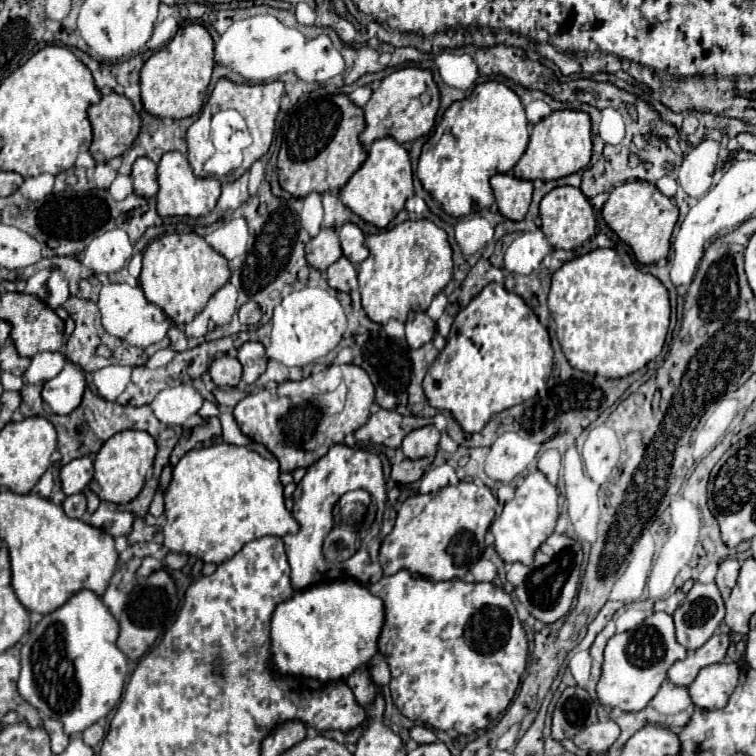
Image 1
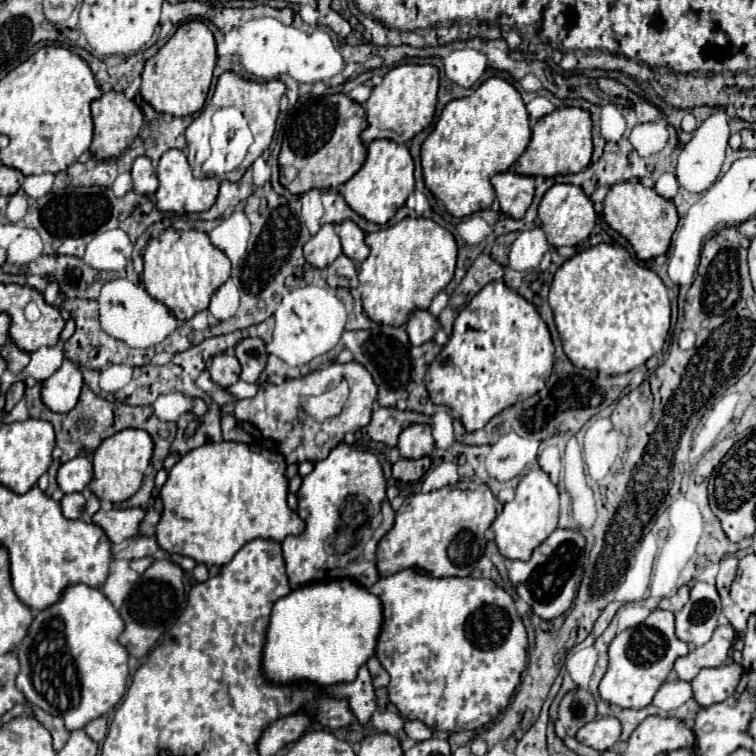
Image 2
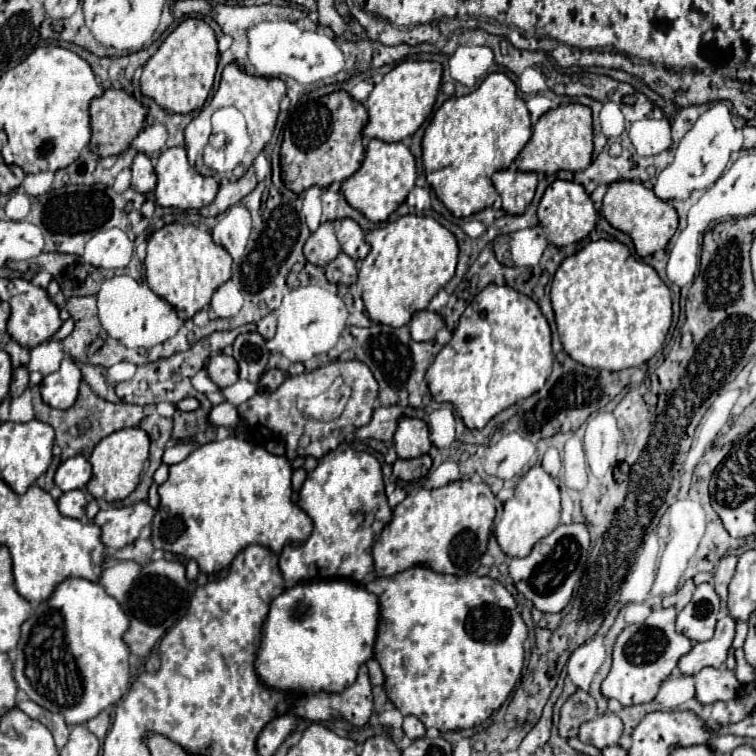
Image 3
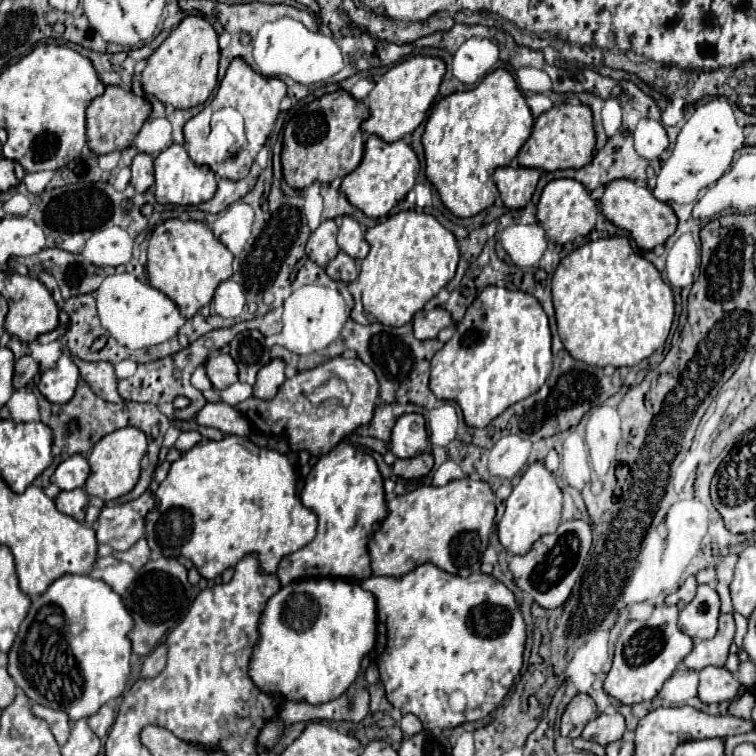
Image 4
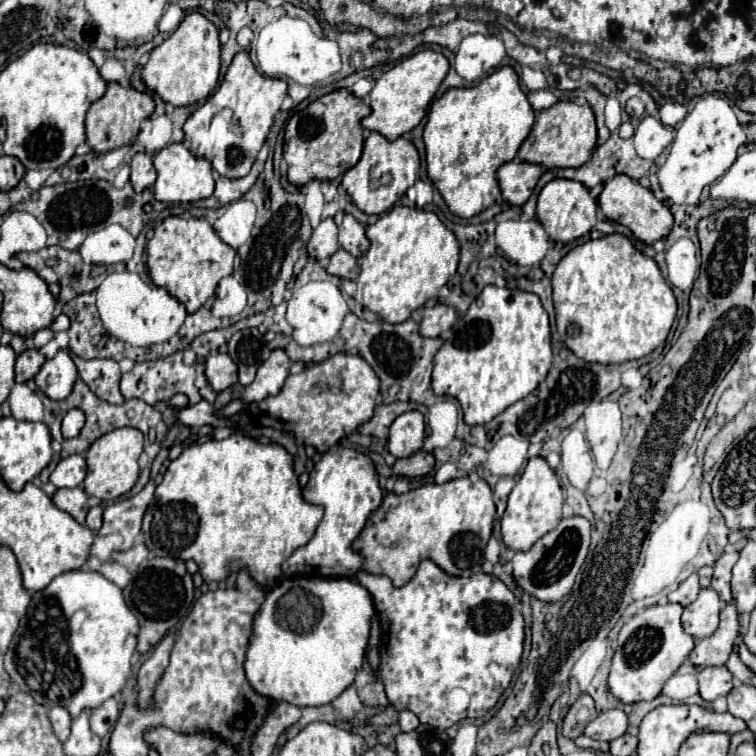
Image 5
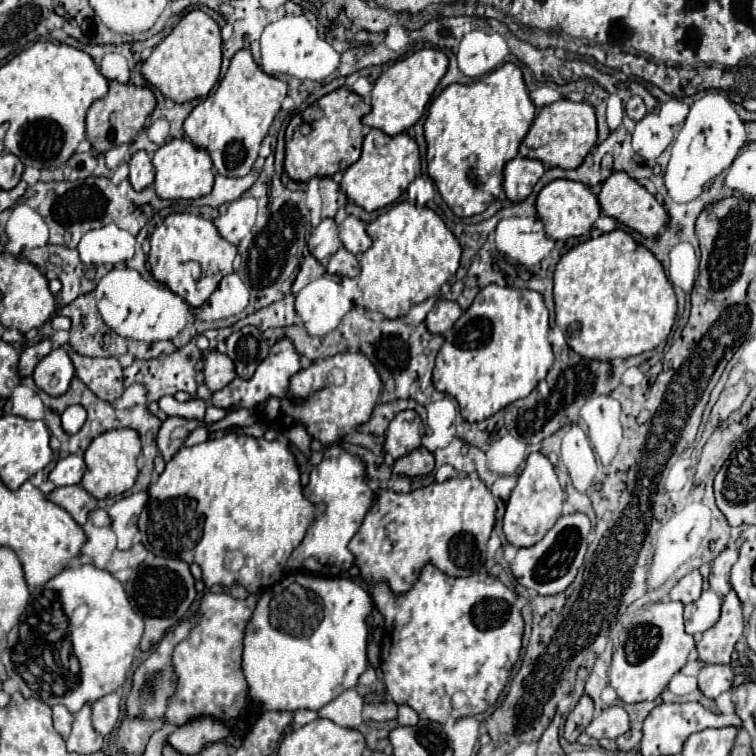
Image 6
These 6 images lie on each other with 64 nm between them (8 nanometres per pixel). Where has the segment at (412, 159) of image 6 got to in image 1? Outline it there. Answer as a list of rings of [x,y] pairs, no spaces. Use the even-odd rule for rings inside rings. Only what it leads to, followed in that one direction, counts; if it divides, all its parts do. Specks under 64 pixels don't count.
[[[392,138],[374,140],[366,162],[356,170],[356,174],[342,186],[342,202],[356,212],[364,222],[376,228],[386,228],[388,222],[404,208],[406,200],[414,194],[412,188],[412,164],[408,150]]]

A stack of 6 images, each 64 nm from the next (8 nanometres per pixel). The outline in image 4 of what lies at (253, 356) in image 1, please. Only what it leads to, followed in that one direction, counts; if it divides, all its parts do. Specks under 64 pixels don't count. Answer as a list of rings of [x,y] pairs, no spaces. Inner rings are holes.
[[[246,330],[234,336],[230,342],[230,356],[238,364],[240,382],[254,384],[256,372],[270,360],[270,350],[264,344],[264,336],[258,330]]]

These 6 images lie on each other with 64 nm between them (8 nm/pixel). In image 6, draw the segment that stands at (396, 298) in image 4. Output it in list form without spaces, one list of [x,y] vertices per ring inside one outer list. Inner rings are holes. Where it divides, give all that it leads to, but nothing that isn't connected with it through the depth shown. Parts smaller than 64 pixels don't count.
[[[398,202],[390,206],[386,212],[382,212],[376,220],[372,220],[366,228],[368,236],[372,238],[372,246],[358,256],[360,262],[360,276],[358,276],[358,286],[362,286],[364,292],[364,308],[374,310],[384,314],[386,318],[398,318],[404,316],[414,304],[424,302],[428,296],[438,296],[442,284],[458,270],[460,262],[460,242],[456,236],[446,228],[442,218],[424,206],[414,206],[408,202]]]

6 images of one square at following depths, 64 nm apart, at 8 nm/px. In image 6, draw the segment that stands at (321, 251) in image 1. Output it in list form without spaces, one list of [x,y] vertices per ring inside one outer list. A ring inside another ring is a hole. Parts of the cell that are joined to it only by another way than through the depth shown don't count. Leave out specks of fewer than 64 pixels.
[[[324,218],[312,230],[310,240],[308,240],[308,250],[320,262],[324,262],[326,258],[330,258],[340,246],[342,246],[342,242],[338,238],[338,228],[336,228],[336,222],[332,218]]]

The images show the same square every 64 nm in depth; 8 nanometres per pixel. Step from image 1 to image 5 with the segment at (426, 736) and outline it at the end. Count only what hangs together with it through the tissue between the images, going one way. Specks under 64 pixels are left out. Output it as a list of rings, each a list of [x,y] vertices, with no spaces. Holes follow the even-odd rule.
[[[402,710],[402,712],[400,712],[400,718],[398,718],[398,724],[400,724],[400,728],[402,728],[404,732],[410,732],[412,728],[418,728],[420,720],[418,720],[418,716],[416,716],[414,712]]]

